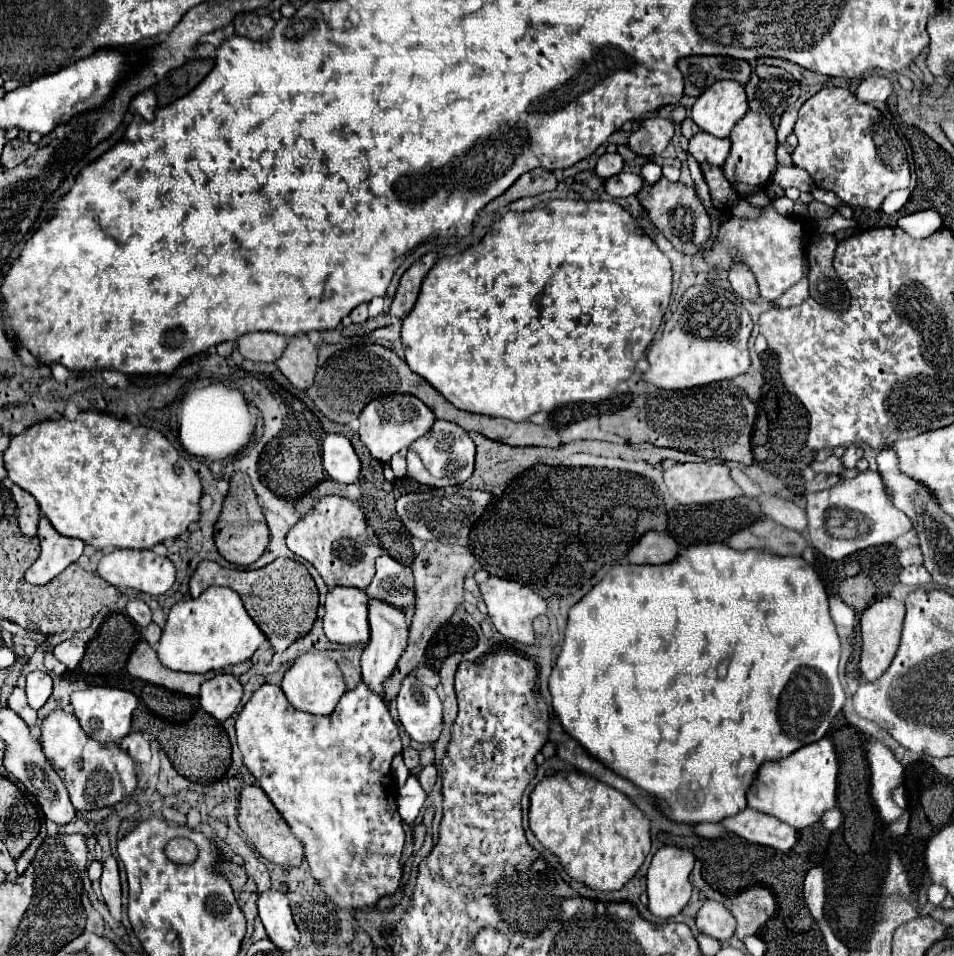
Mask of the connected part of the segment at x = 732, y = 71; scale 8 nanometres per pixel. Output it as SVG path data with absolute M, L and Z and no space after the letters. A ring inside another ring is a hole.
M687 56L679 60L679 70L685 78L685 94L699 96L717 80L749 82L751 64L729 56Z

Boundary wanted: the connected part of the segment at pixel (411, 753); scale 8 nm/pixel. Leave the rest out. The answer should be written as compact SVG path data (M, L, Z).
M409 747L402 752L403 760L409 771L419 766L419 752Z

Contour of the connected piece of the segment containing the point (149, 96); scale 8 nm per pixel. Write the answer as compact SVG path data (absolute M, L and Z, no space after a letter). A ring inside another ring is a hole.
M145 90L141 92L137 98L134 98L130 104L130 111L140 115L145 120L153 120L155 116L155 92L153 90Z

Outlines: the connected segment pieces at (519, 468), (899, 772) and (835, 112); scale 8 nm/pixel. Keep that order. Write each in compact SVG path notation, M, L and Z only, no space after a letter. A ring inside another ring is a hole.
M471 432L469 434L473 438L473 442L477 444L477 454L475 454L475 470L473 470L473 476L469 480L465 480L461 486L463 488L473 488L473 490L485 490L489 494L495 494L499 496L505 486L517 476L521 474L523 470L527 470L529 466L537 464L537 462L545 462L545 464L565 464L567 458L569 458L569 448L567 444L561 444L559 448L541 448L541 446L525 446L525 448L513 448L513 446L507 446L507 444L501 444L501 442L495 442L495 440L489 440L477 432Z
M869 740L867 758L871 764L871 796L885 824L895 822L903 808L891 800L891 790L903 782L903 768L895 756L877 740Z
M821 88L815 96L811 96L801 108L799 108L799 120L793 128L799 142L793 150L793 162L795 166L807 170L815 182L817 188L835 192L843 202L857 208L871 208L881 210L883 200L889 192L901 190L909 186L909 162L905 146L895 132L893 124L881 116L881 112L873 104L857 102L855 96L845 88Z

